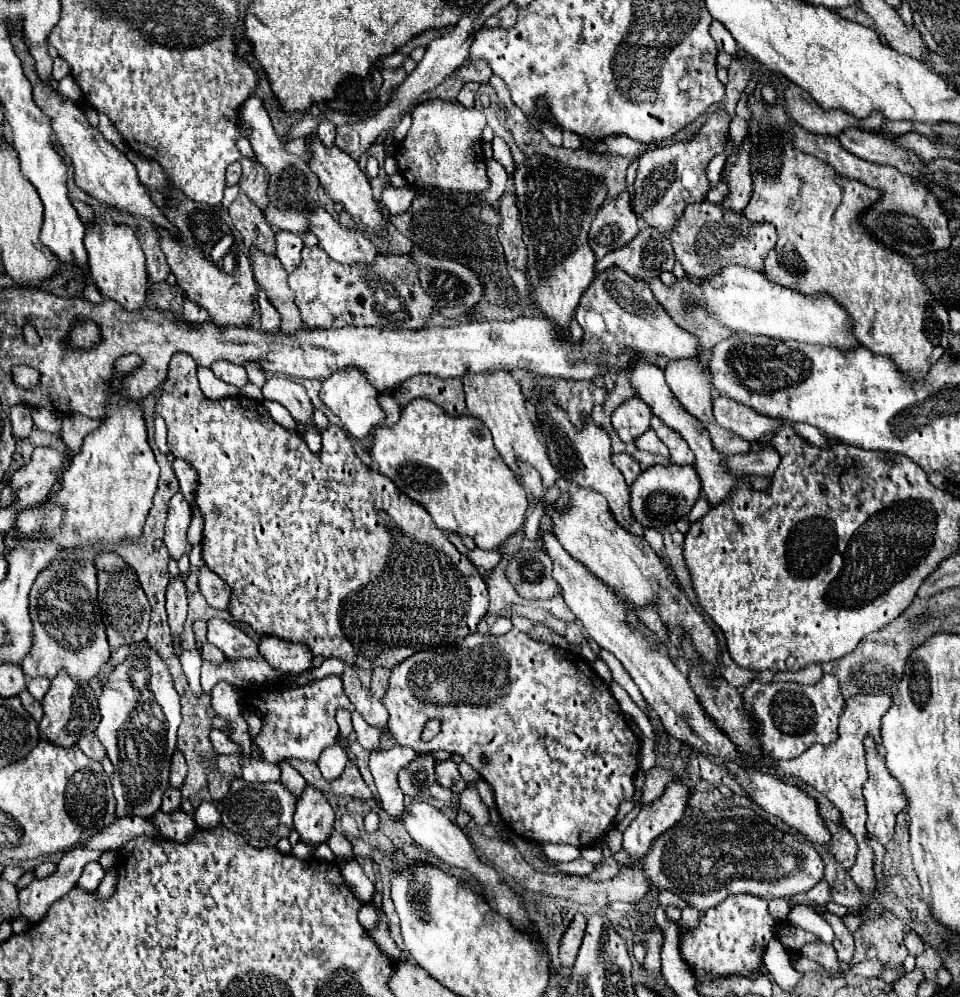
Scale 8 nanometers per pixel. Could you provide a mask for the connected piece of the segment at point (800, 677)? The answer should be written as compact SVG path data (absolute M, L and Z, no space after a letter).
M807 665L805 669L799 671L783 671L783 673L775 673L773 681L795 681L795 683L803 683L803 685L817 685L823 677L821 665Z

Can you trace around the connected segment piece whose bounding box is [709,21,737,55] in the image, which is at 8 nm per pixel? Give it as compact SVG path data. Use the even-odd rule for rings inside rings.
M713 21L709 33L711 33L713 41L717 43L717 49L719 49L719 51L725 51L725 53L729 53L729 55L735 55L735 53L737 53L737 43L735 43L735 39L731 37L731 33L723 27L723 23Z

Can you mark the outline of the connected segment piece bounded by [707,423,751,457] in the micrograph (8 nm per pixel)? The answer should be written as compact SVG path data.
M715 423L707 425L707 431L709 431L709 437L711 437L711 443L715 447L717 453L721 453L723 457L729 457L729 455L737 455L737 453L749 453L751 451L751 443L745 441L743 437L731 433L729 429L723 429Z

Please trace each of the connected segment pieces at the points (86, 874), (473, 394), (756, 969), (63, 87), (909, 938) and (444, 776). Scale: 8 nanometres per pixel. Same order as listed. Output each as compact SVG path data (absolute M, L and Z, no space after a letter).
M91 861L91 863L87 863L87 865L85 865L83 875L81 875L81 881L79 881L77 885L79 885L79 887L83 887L83 889L95 891L95 889L99 887L99 883L101 883L103 875L105 875L105 871L103 871L103 867L99 865L99 861Z
M489 373L489 377L465 377L463 387L465 387L465 395L467 395L467 411L487 425L487 429L493 435L495 449L499 451L499 455L503 457L507 467L515 473L515 477L519 479L519 461L523 461L539 471L545 489L555 487L557 471L553 469L553 465L547 459L545 445L539 441L539 437L535 433L535 425L529 419L527 401L521 393L521 387L513 381L511 373Z
M745 895L727 897L721 905L705 911L695 929L681 933L679 951L697 981L713 981L733 975L753 977L763 973L763 955L773 933L775 919L767 911L767 901Z
M65 77L65 79L61 79L61 81L57 83L57 93L59 93L61 97L73 101L73 103L79 103L79 101L83 99L83 93L81 93L77 81L73 81L73 77Z
M907 931L905 937L903 937L903 941L905 941L905 947L907 947L909 955L919 957L923 953L923 941L921 941L921 937L915 931Z
M441 761L435 765L435 779L443 789L451 789L455 783L461 781L461 775L457 771L457 763L453 761Z

